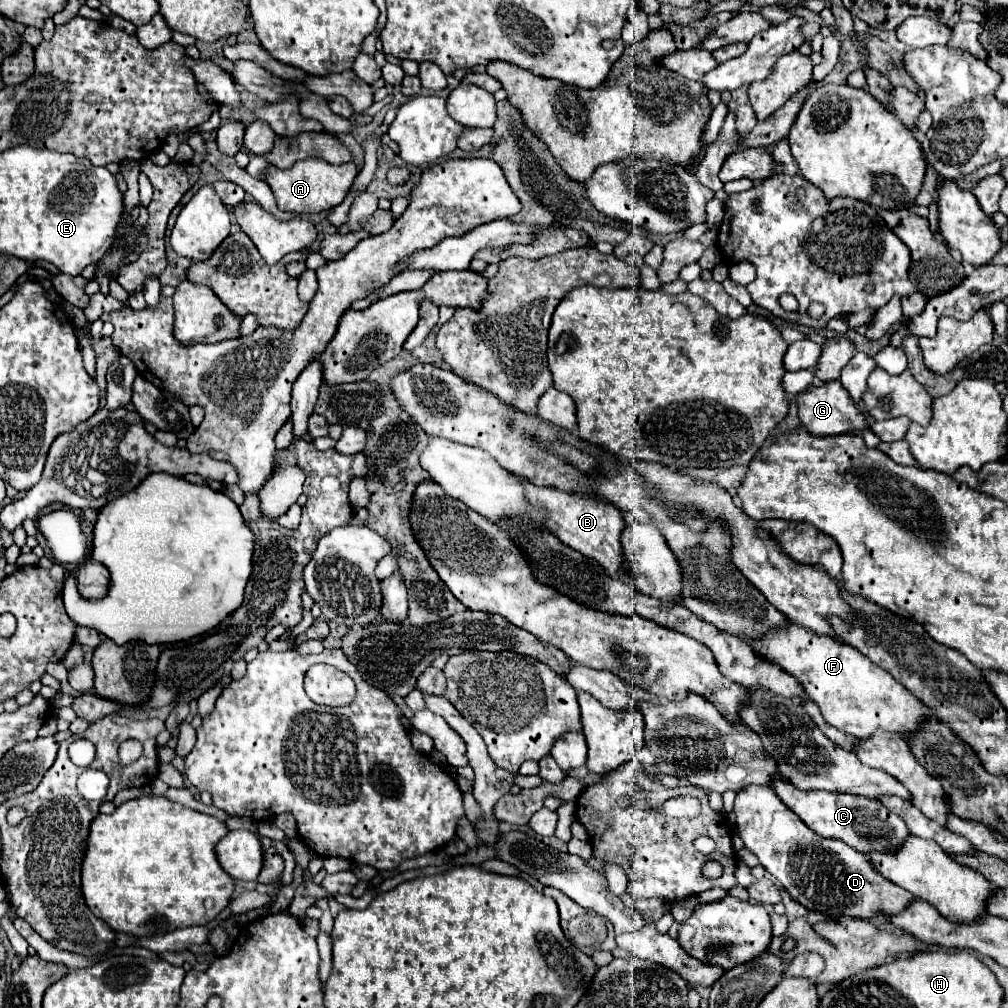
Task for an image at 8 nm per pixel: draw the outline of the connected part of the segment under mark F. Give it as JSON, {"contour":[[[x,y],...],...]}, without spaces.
{"contour":[[[790,624],[786,630],[774,630],[770,638],[752,642],[752,646],[760,656],[782,666],[788,674],[802,682],[806,696],[820,706],[828,724],[852,734],[858,740],[870,738],[876,730],[886,730],[890,734],[908,738],[932,716],[932,710],[910,694],[898,680],[842,640],[818,636]]]}

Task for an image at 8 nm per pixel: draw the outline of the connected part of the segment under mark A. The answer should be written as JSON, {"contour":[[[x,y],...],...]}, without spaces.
{"contour":[[[308,158],[308,160],[296,162],[292,168],[286,168],[286,170],[280,170],[274,166],[266,168],[264,180],[270,184],[280,210],[296,212],[296,214],[312,214],[312,212],[328,212],[334,206],[338,206],[350,192],[350,186],[356,174],[358,170],[354,162],[334,166],[320,158]]]}

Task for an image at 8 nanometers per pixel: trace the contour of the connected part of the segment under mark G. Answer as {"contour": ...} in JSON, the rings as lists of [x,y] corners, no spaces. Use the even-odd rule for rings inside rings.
{"contour":[[[838,380],[826,382],[822,386],[810,386],[806,392],[798,394],[798,416],[804,428],[814,436],[834,436],[834,434],[846,434],[854,428],[868,428],[866,416],[860,414],[860,410],[850,402],[850,396],[846,394],[844,386]]]}

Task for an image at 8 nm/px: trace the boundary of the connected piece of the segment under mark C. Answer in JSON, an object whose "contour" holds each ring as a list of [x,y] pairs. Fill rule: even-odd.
{"contour":[[[776,780],[774,790],[780,796],[780,800],[794,814],[798,814],[798,818],[810,830],[814,830],[816,834],[824,838],[842,840],[844,844],[856,848],[862,854],[870,854],[870,852],[894,854],[910,836],[910,830],[902,822],[902,818],[898,818],[880,802],[870,802],[868,798],[858,798],[854,794],[834,794],[834,792],[824,792],[824,790],[814,790],[806,794],[786,780]]]}

